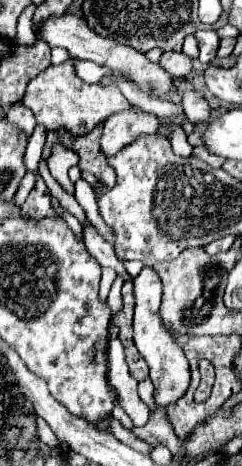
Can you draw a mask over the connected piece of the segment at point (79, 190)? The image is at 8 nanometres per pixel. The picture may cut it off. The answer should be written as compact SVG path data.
M82 178L76 182L76 200L78 200L78 204L84 208L86 218L98 228L98 232L104 236L104 240L112 244L112 234L108 232L108 228L104 228L104 222L100 220L98 204L96 204L96 196L94 196L90 184L88 184L86 180L82 180Z

